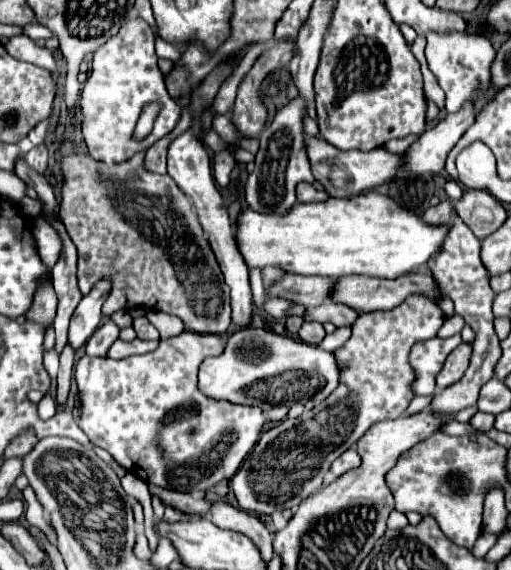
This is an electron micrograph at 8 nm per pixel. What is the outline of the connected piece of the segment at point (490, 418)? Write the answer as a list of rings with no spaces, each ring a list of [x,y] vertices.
[[[476,412],[476,414],[470,418],[470,425],[479,431],[491,430],[494,422],[494,414],[486,414],[486,412]]]

